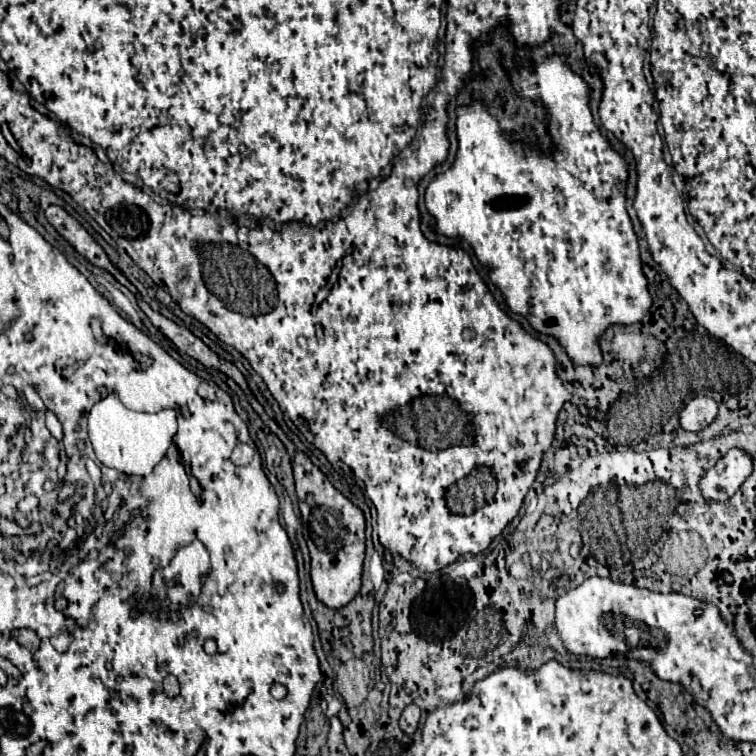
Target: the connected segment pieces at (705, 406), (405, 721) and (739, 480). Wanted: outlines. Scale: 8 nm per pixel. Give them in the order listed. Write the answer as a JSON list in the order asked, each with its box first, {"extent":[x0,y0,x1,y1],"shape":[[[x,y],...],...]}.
[{"extent":[680,397,718,431],"shape":[[[694,397],[680,413],[680,423],[686,431],[706,429],[718,415],[718,403],[712,397]]]},{"extent":[400,703,420,735],"shape":[[[410,703],[404,707],[402,711],[402,717],[400,717],[400,729],[408,735],[412,735],[418,727],[418,721],[420,721],[420,709],[416,703]]]},{"extent":[700,449,754,499],"shape":[[[730,449],[700,481],[706,499],[730,499],[754,471],[752,457],[744,449]]]}]

